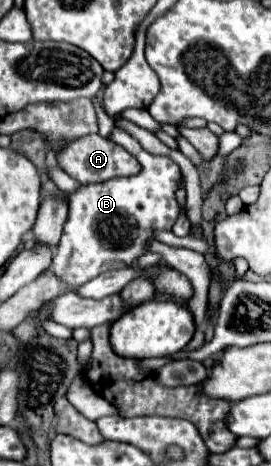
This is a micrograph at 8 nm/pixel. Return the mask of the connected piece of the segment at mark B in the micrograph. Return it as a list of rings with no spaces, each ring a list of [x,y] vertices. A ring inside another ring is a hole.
[[[115,125],[109,140],[125,146],[143,166],[141,174],[131,178],[115,178],[103,184],[85,184],[71,194],[69,218],[63,228],[61,242],[53,254],[53,274],[75,292],[101,272],[127,268],[135,258],[145,254],[145,242],[153,238],[153,230],[171,230],[179,206],[175,188],[181,176],[179,166],[167,156],[153,156],[141,148],[130,134]]]

